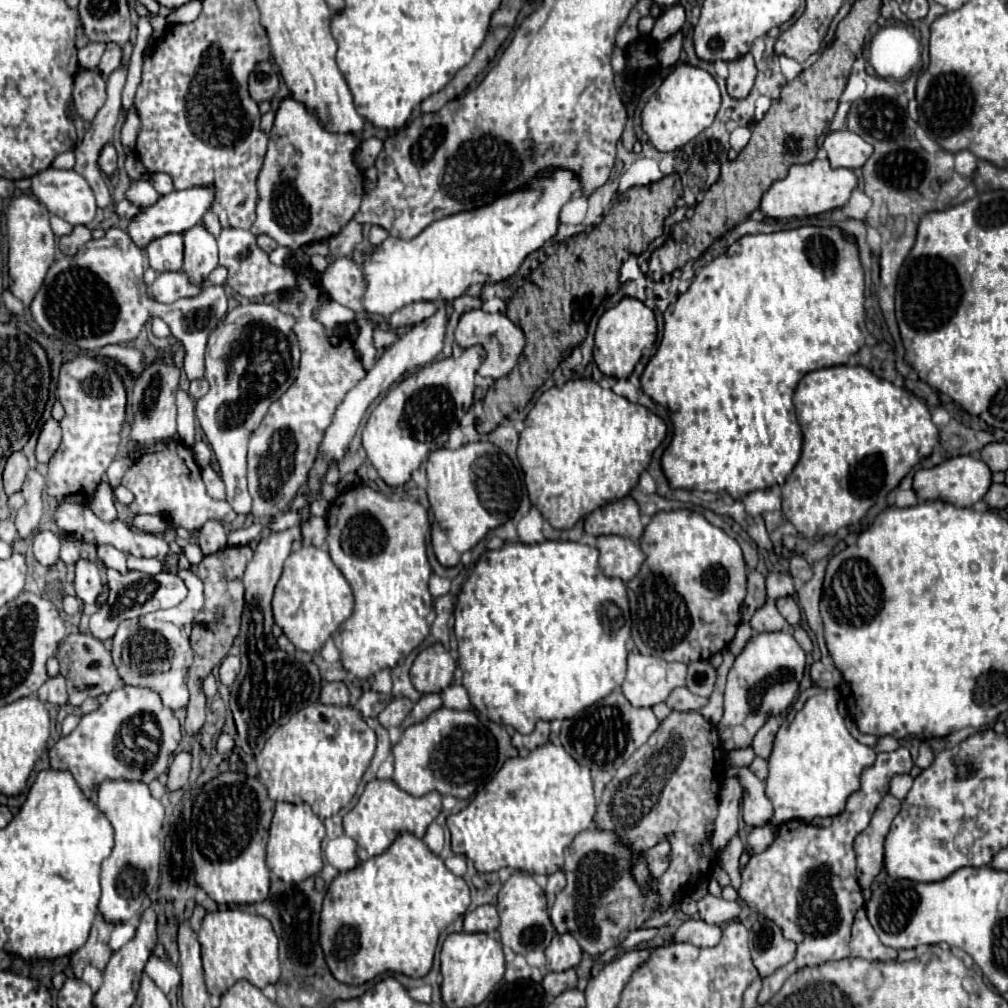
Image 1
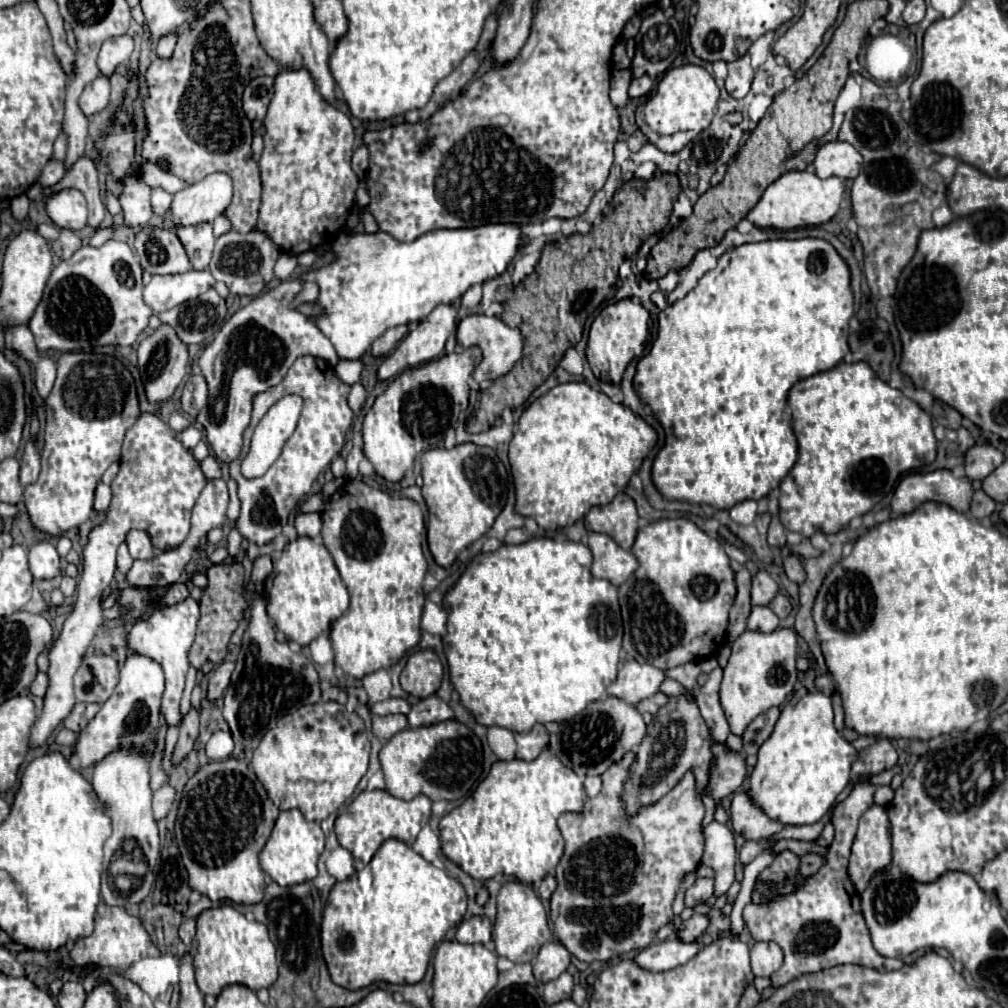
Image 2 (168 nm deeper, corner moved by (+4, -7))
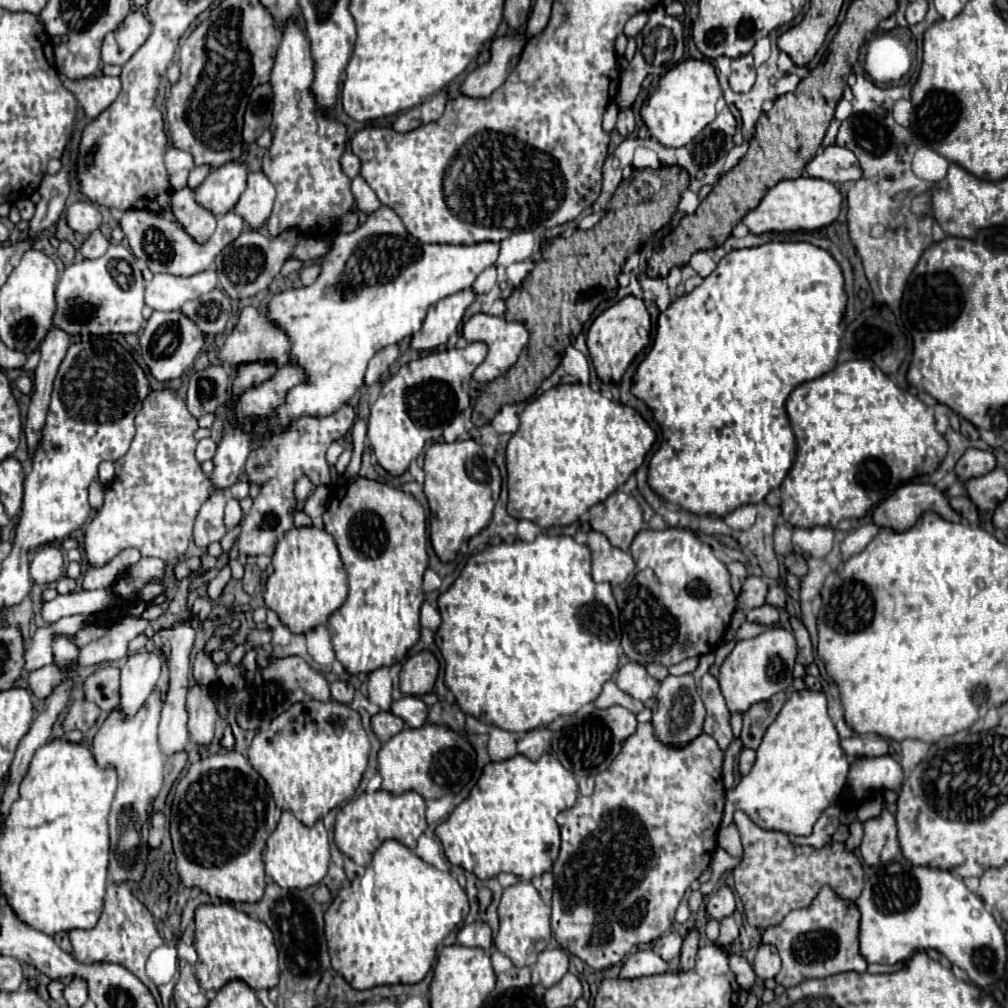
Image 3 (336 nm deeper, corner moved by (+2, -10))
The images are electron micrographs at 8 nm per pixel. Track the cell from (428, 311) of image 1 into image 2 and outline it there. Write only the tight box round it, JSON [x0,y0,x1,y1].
[371,326,407,358]

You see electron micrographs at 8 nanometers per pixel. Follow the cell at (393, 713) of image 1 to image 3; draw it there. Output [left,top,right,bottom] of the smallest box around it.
[371,711,405,743]

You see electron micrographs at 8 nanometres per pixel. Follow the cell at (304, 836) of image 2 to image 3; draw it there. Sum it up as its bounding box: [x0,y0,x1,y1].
[263,811,329,889]

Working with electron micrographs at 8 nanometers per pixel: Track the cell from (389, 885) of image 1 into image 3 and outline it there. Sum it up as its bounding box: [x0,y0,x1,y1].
[325,841,469,989]

